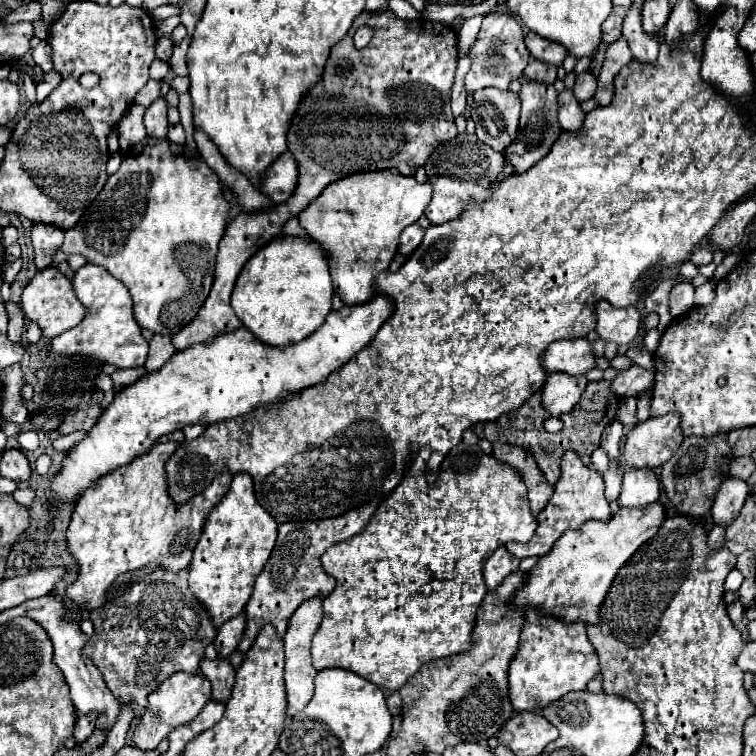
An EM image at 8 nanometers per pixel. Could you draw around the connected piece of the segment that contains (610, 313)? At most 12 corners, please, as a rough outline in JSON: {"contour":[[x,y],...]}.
{"contour":[[597,303],[601,339],[631,345],[639,337],[637,307]]}

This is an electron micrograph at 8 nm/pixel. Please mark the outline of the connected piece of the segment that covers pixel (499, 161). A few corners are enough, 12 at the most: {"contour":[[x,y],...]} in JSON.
{"contour":[[461,133],[425,163],[431,225],[489,199],[505,157]]}

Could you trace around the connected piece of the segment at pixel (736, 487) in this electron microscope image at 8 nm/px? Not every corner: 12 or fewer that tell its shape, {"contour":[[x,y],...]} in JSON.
{"contour":[[727,477],[711,507],[713,523],[733,523],[747,495],[743,479]]}

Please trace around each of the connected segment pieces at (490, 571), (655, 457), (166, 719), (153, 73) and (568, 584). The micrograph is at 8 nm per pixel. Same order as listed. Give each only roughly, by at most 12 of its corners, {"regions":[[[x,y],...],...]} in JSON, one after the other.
{"regions":[[[499,547],[483,569],[485,583],[493,591],[519,569],[521,559]],[[681,415],[627,433],[629,467],[659,469],[683,443]],[[173,673],[149,695],[133,733],[155,749],[211,699],[201,673]],[[155,59],[149,77],[163,81],[169,75],[169,63]],[[663,503],[565,531],[513,595],[597,623],[617,569],[657,533]]]}

